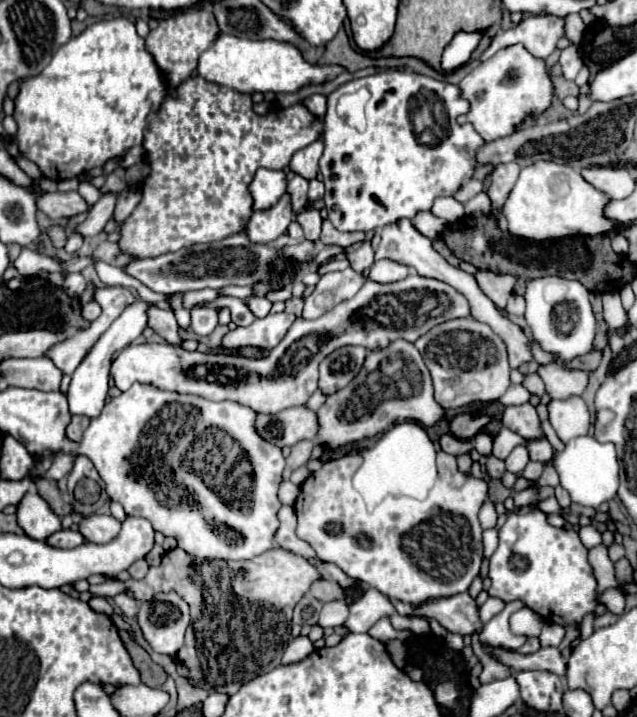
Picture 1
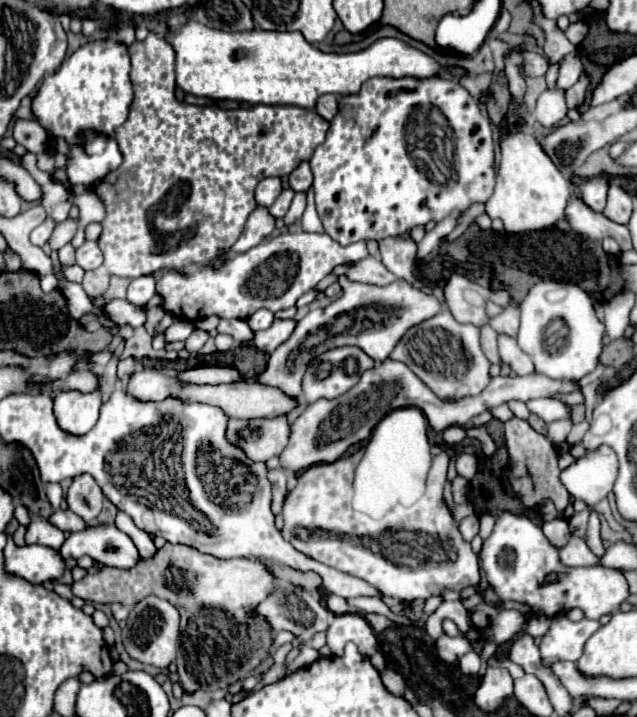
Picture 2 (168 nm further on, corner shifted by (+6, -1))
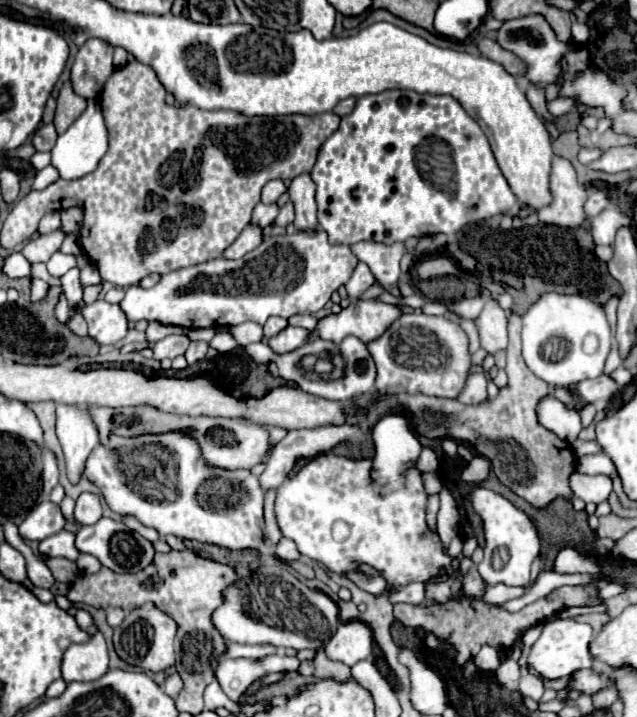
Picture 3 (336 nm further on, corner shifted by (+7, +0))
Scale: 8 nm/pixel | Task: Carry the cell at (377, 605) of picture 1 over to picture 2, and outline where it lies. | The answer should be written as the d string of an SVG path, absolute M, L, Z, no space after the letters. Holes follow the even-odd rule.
M361 614L335 616L327 630L327 646L335 656L343 654L347 642L357 644L357 650L365 656L377 652L377 634Z

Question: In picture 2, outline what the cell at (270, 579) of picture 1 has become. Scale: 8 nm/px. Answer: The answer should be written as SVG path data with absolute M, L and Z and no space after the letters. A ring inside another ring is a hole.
M167 542L153 558L141 560L131 570L101 566L95 574L73 582L71 590L85 602L99 604L121 602L135 606L151 594L169 600L181 614L181 652L175 664L185 694L225 688L247 678L251 670L265 660L273 642L271 626L261 616L249 616L249 612L275 590L275 578L259 560L219 560L185 544Z

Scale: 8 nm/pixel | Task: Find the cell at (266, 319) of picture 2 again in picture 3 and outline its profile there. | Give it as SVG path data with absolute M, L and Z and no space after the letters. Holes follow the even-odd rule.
M270 317L270 319L264 323L264 335L266 335L266 337L272 337L272 335L280 333L286 325L288 325L286 319L282 319L282 317Z

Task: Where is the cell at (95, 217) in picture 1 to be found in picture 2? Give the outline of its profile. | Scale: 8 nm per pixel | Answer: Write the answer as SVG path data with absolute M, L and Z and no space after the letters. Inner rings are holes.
M65 220L65 222L59 222L49 238L49 246L51 250L59 250L63 248L65 244L71 242L71 238L75 236L75 230L77 230L77 220Z

